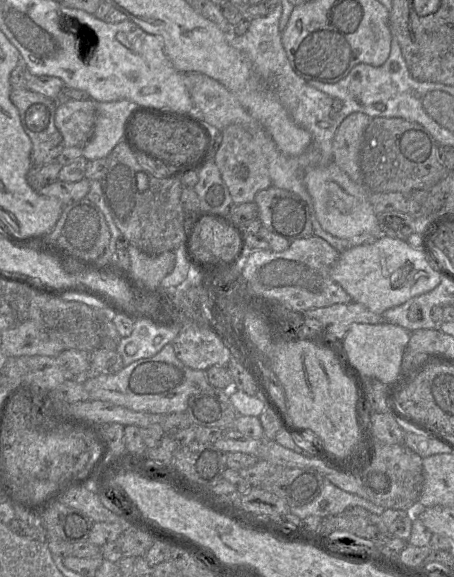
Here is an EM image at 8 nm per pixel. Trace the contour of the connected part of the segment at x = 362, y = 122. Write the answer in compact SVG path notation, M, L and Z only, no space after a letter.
M361 112L350 114L340 124L333 139L333 162L351 180L361 185L364 185L364 177L360 168L360 153L365 130L372 119Z

